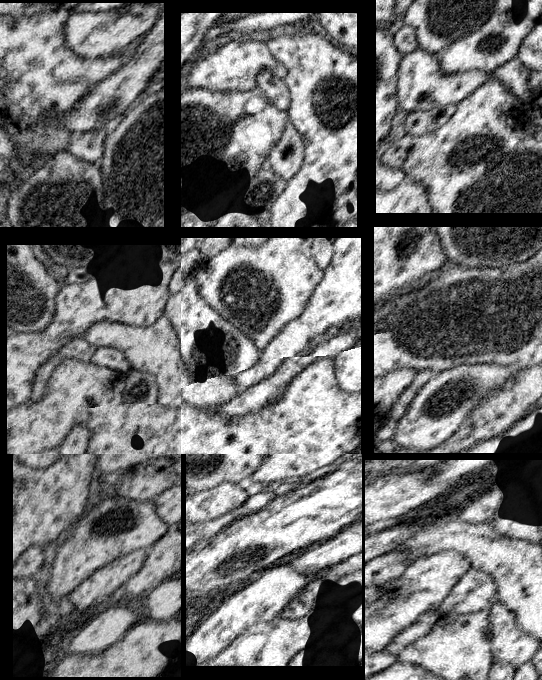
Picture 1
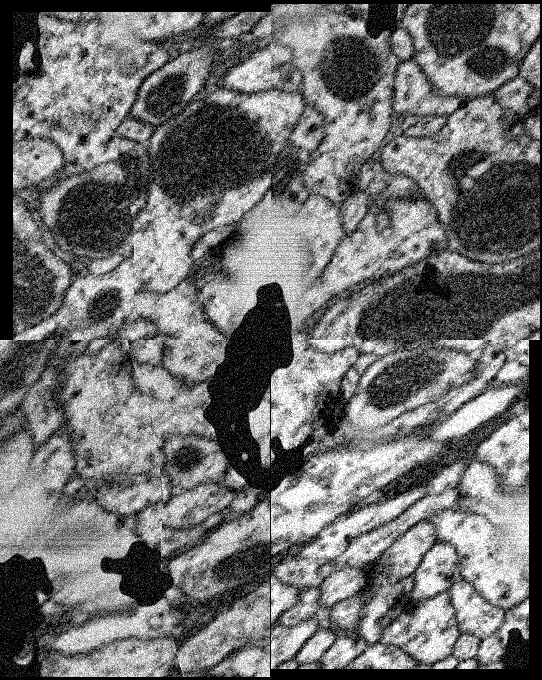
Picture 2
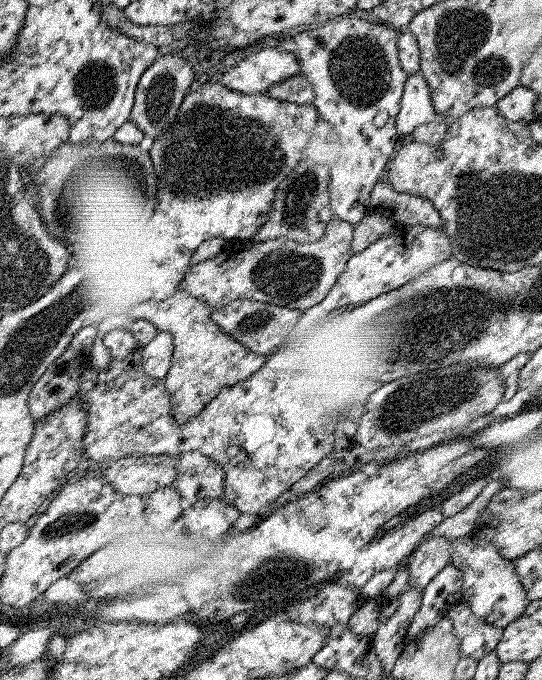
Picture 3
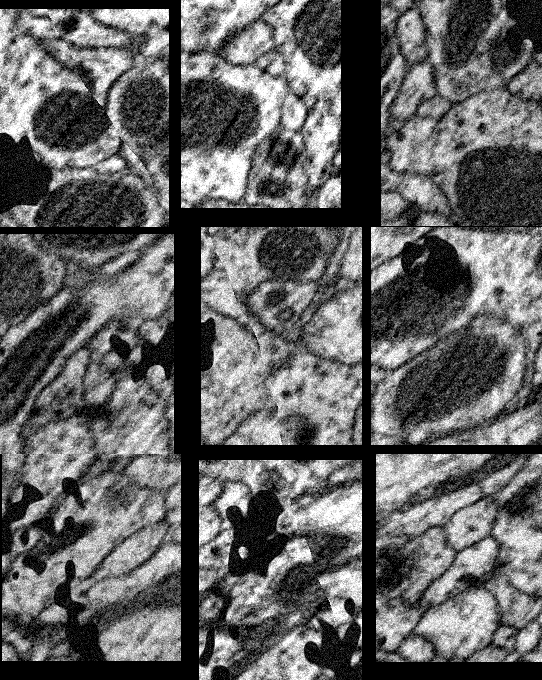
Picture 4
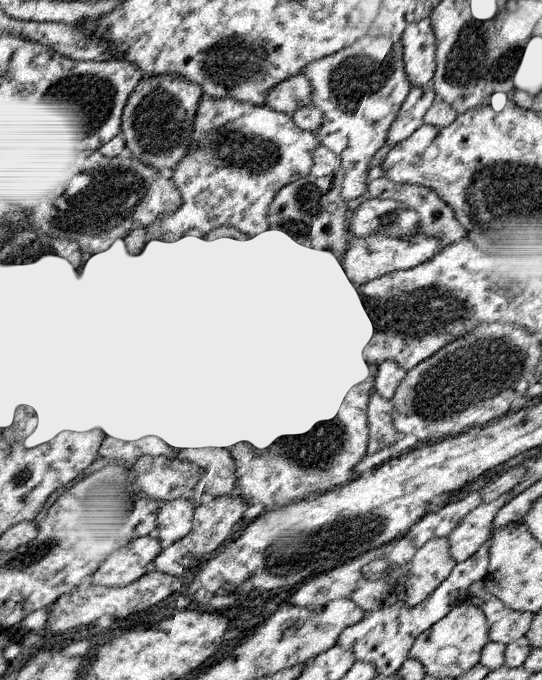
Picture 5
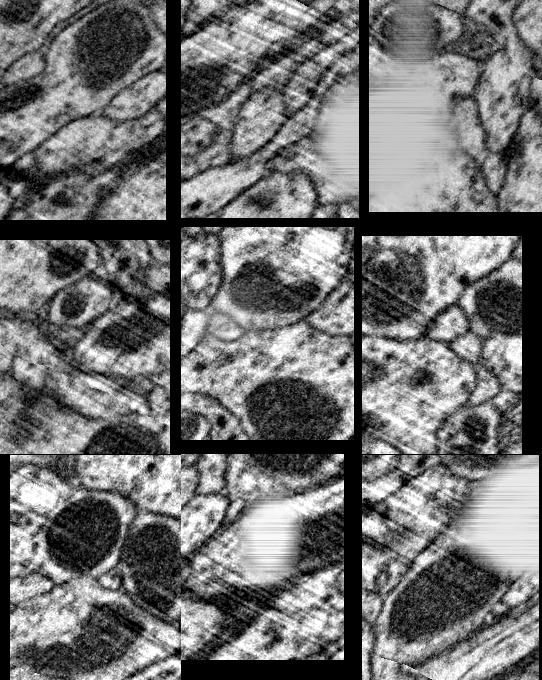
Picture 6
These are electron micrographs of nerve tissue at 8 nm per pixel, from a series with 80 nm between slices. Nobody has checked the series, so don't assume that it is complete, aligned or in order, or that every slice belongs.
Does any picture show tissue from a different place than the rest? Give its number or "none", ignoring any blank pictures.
none

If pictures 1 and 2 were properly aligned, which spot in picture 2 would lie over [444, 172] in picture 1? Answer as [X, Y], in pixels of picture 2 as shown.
[446, 178]

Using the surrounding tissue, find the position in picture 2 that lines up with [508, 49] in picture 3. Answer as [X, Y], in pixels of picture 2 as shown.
[510, 42]

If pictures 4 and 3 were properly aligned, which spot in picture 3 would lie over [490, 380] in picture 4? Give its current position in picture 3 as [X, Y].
[477, 397]

